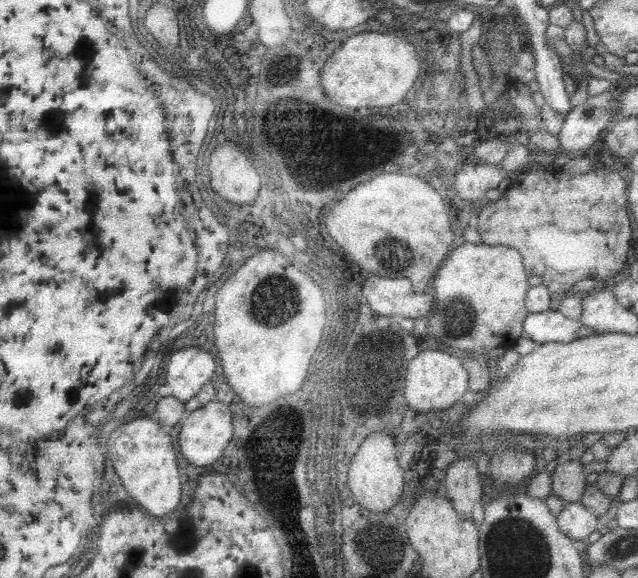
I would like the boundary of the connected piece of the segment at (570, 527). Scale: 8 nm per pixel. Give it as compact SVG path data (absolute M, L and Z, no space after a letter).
M565 502L560 513L555 516L558 529L573 542L580 539L589 541L596 535L599 528L597 516L592 515L579 502Z

